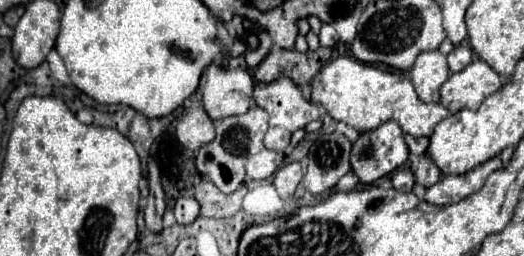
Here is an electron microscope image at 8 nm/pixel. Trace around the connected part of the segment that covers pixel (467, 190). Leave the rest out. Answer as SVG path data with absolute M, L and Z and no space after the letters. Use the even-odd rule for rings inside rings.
M493 157L485 165L479 165L465 175L447 175L439 183L435 183L427 189L425 201L431 205L437 205L437 207L443 207L449 203L459 203L461 199L469 197L471 193L477 193L483 187L487 175L491 175L497 169L503 169L501 157Z

